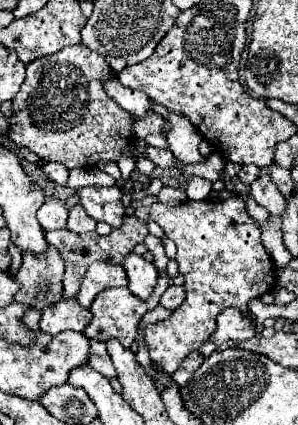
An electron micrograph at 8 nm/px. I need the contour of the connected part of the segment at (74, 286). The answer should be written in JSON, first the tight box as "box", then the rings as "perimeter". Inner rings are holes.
{"box":[45,216,147,298],"perimeter":[[[125,216],[123,224],[119,228],[113,228],[111,234],[107,234],[107,236],[99,236],[97,232],[73,234],[69,230],[45,232],[45,240],[59,250],[59,254],[61,254],[61,258],[65,262],[63,290],[65,290],[65,296],[69,296],[69,298],[73,298],[79,292],[83,274],[89,268],[89,264],[93,264],[95,260],[103,260],[103,262],[111,262],[111,264],[121,264],[123,258],[133,250],[133,246],[141,244],[145,240],[145,236],[147,236],[147,224],[143,220],[135,220],[135,216]]]}

